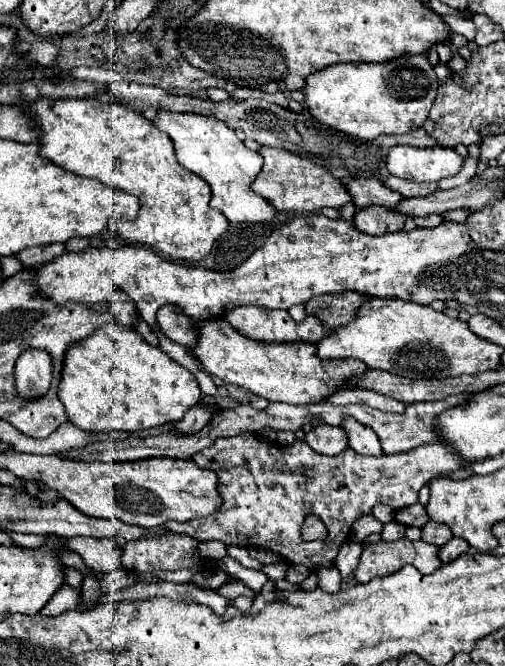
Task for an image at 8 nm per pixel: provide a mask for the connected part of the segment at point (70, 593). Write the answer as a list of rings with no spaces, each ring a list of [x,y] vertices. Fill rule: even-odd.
[[[63,583],[59,587],[59,591],[49,599],[49,603],[41,609],[41,615],[59,615],[63,611],[69,611],[69,609],[75,609],[81,601],[81,593],[79,589]]]

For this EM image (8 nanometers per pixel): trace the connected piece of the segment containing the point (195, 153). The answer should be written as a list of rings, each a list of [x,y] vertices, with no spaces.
[[[161,111],[155,115],[155,125],[165,131],[175,145],[175,153],[179,163],[205,179],[211,187],[211,207],[221,211],[231,223],[253,223],[253,225],[271,225],[275,223],[275,207],[267,203],[261,195],[251,191],[251,183],[259,177],[263,157],[257,151],[245,147],[241,139],[237,139],[235,131],[219,119],[203,117],[203,115],[179,115],[171,111]]]

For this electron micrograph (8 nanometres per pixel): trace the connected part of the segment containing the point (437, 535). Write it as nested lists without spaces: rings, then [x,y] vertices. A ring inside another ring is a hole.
[[[429,521],[423,529],[421,529],[421,539],[425,541],[425,543],[433,543],[433,545],[437,545],[437,547],[441,547],[441,545],[445,545],[449,539],[453,539],[453,535],[451,535],[451,529],[445,525],[445,523],[435,523],[435,521]]]

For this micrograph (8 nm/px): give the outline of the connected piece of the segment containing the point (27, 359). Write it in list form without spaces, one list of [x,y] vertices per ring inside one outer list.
[[[31,349],[19,355],[15,363],[15,391],[21,399],[41,399],[53,381],[51,355],[43,349]]]

